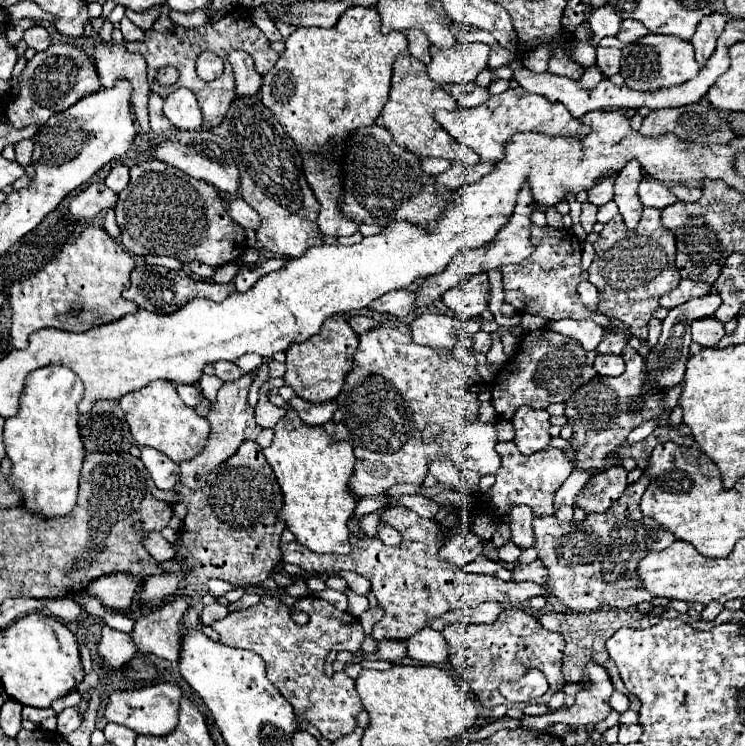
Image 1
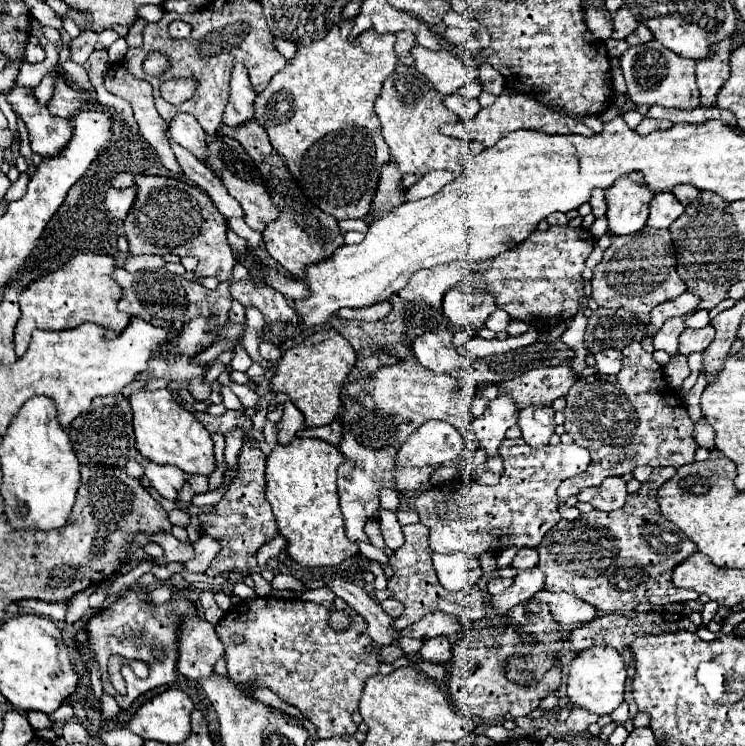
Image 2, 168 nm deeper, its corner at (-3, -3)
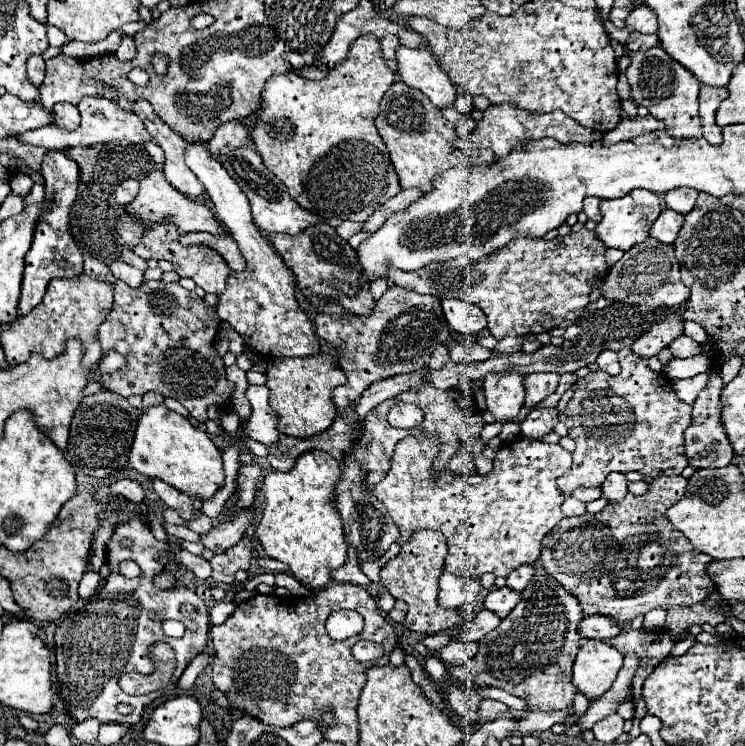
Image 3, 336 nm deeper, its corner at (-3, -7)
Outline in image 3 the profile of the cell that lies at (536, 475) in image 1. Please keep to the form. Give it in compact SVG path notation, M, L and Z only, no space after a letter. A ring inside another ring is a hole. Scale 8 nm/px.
M434 433L408 435L404 437L392 455L392 465L386 477L374 487L374 495L386 505L390 517L400 529L398 545L406 543L414 529L438 529L448 539L448 555L444 569L458 575L482 575L494 573L496 577L508 577L512 569L524 563L534 563L540 557L540 541L554 529L554 525L564 517L560 505L564 495L558 493L556 479L568 473L572 467L572 453L560 445L548 445L544 441L526 441L526 437L516 437L504 443L494 457L494 471L490 475L478 475L477 471L465 476L445 469L440 477L432 477L432 463L440 455L442 441Z

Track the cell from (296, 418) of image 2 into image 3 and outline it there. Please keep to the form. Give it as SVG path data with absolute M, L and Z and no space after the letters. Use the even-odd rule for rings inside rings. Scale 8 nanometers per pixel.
M250 385L246 397L252 405L252 415L244 423L244 431L250 439L274 445L280 439L278 431L278 413L268 405L268 388L266 385Z

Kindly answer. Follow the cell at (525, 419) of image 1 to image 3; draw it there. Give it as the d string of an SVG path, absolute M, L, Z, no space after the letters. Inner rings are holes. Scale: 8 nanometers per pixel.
M536 407L526 415L526 419L520 423L520 427L522 427L524 437L538 441L544 435L548 435L556 427L556 423L558 423L558 411L556 409Z

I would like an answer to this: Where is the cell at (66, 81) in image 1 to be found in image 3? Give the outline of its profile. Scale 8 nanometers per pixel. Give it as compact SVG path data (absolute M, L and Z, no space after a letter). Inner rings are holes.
M58 103L54 107L54 115L56 115L56 125L60 129L66 131L76 131L80 127L80 113L74 105L70 103Z

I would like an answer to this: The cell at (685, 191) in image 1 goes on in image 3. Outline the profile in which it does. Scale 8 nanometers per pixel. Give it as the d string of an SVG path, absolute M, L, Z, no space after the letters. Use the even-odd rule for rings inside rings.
M674 189L674 191L666 193L664 201L666 201L666 207L686 215L690 209L694 209L696 197L698 197L696 189Z

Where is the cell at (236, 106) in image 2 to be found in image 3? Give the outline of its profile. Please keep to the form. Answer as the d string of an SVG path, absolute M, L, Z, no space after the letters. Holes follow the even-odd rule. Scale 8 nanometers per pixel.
M232 119L224 123L216 131L216 135L208 141L208 151L214 157L220 157L222 153L228 153L230 149L246 147L248 143L250 143L250 129L240 119Z

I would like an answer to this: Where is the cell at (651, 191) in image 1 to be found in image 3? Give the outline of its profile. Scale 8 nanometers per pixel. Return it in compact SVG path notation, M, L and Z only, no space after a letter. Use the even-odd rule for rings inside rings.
M664 209L660 213L660 217L654 221L654 225L650 227L650 235L662 243L672 243L680 231L684 223L684 215L674 213L672 209Z

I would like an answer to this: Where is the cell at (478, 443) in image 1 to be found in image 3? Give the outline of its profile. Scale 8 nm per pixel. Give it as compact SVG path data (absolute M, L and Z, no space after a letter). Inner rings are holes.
M490 373L484 379L484 397L488 411L496 417L498 423L508 423L518 417L524 407L524 377L518 373Z

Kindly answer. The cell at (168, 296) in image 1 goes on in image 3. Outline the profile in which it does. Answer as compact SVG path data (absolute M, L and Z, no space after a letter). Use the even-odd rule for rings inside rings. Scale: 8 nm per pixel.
M114 277L108 279L114 285L114 307L100 325L98 337L104 353L116 349L128 359L128 363L122 373L110 373L106 377L98 375L96 381L122 397L136 393L144 395L148 391L174 397L196 421L204 423L208 419L208 405L222 405L234 391L234 385L228 383L224 375L222 357L214 349L214 339L222 325L216 307L206 305L202 297L194 291L186 291L180 283L164 283L158 279L132 289L124 281Z

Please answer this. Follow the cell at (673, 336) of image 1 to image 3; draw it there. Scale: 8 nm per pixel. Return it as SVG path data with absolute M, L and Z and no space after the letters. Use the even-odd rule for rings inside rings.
M700 373L696 377L690 377L690 379L678 379L678 381L672 381L672 389L676 391L676 395L686 401L686 403L694 403L698 393L706 387L706 381L708 381L708 373Z

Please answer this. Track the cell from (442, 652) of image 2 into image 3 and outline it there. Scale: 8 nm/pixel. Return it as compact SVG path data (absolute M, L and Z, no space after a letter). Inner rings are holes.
M452 639L448 645L438 649L436 657L446 665L462 665L476 653L476 643L464 643L458 639Z

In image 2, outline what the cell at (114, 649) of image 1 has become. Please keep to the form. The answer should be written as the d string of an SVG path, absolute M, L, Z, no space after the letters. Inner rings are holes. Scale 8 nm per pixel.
M104 693L104 697L102 697L102 717L104 717L106 721L112 721L112 719L118 717L118 713L120 713L118 703L116 703L110 695Z

